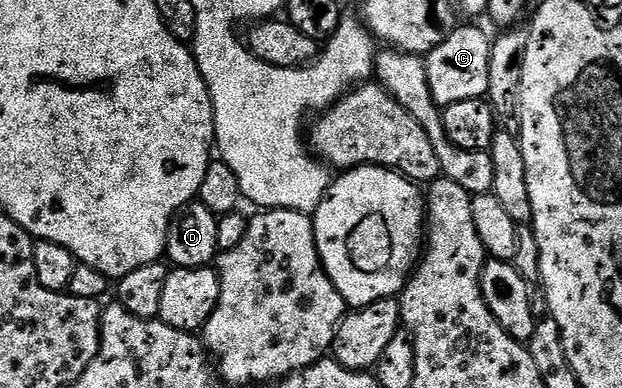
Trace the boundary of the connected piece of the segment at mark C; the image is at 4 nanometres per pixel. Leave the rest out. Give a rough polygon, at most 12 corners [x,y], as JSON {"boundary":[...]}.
{"boundary":[[457,26],[427,53],[434,102],[487,97],[492,40]]}

